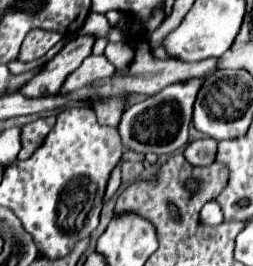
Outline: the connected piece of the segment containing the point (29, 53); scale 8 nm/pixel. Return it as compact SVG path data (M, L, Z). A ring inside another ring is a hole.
M33 29L23 45L21 45L21 57L17 57L19 61L23 63L29 63L29 61L35 61L35 59L41 59L53 45L57 45L59 41L63 39L61 33L57 31L43 31L43 29Z

